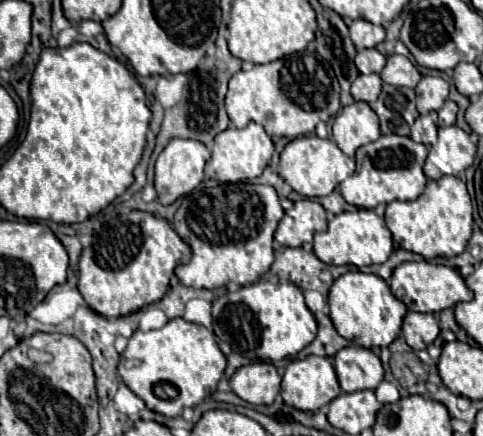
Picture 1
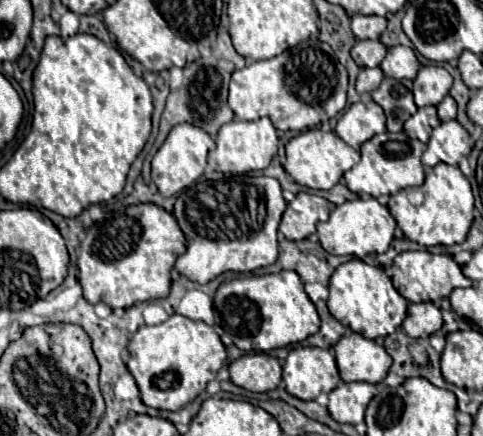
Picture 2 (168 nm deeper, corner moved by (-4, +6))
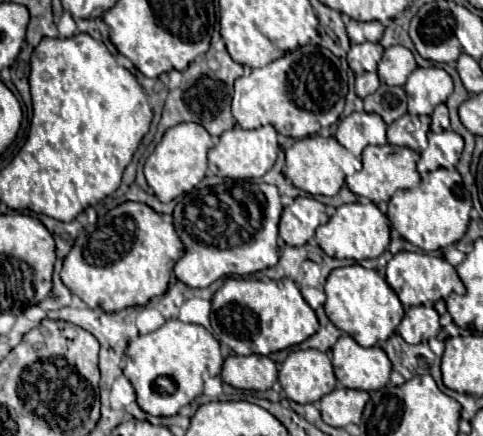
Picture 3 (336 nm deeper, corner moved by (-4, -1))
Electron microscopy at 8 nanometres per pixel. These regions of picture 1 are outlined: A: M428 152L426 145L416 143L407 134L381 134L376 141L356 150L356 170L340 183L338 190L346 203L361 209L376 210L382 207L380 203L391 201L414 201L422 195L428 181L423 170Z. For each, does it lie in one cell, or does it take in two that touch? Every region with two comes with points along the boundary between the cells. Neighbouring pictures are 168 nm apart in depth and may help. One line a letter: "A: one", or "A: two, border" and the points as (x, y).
A: one

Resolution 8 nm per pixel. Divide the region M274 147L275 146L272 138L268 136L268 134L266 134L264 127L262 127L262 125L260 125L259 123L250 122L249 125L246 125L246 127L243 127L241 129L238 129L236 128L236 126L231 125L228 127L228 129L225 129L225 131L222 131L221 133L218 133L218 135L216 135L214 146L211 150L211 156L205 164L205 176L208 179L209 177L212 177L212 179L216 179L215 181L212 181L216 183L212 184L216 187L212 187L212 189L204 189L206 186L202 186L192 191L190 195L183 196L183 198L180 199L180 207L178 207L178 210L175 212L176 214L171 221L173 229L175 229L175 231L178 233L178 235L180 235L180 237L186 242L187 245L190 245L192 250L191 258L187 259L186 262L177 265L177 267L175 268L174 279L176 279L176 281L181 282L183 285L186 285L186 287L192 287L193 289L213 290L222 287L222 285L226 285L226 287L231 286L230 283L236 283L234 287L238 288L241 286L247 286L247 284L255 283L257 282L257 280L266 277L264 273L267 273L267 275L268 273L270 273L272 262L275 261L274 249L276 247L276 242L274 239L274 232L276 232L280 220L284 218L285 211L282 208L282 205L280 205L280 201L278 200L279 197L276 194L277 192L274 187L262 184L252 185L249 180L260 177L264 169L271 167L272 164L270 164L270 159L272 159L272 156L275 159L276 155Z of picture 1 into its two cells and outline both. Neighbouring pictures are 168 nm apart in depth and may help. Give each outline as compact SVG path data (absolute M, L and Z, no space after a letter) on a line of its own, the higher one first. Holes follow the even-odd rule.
M250 122L249 125L241 129L236 126L229 126L228 129L218 133L215 137L214 146L211 150L211 156L207 160L205 176L219 184L232 184L238 182L247 182L256 179L262 175L264 169L271 167L270 159L275 159L274 142L262 125Z
M249 181L212 185L216 187L204 189L206 186L202 186L192 191L190 195L183 196L180 199L180 207L171 221L173 229L192 250L191 258L175 268L174 279L186 287L208 290L220 288L222 285L231 286L230 283L236 283L234 285L236 288L255 283L266 277L264 273L267 275L270 273L272 262L275 261L274 232L285 214L277 192L270 185L252 185Z

